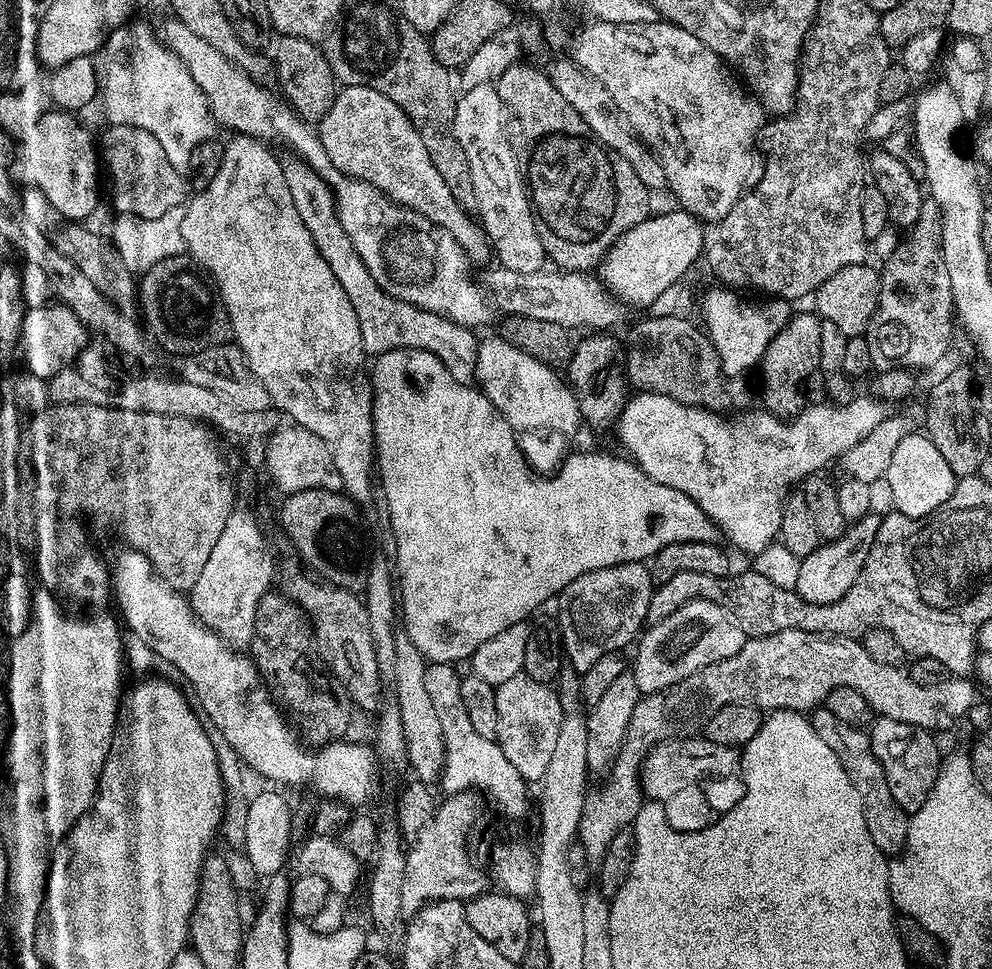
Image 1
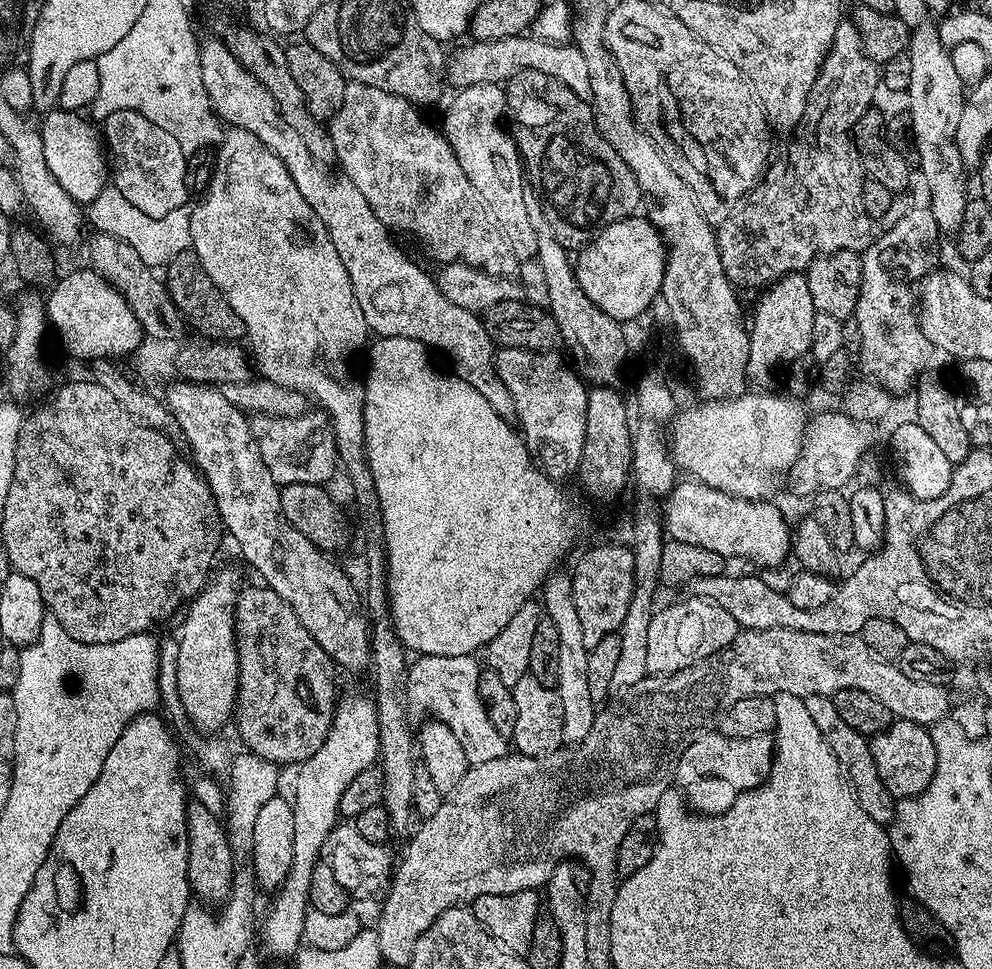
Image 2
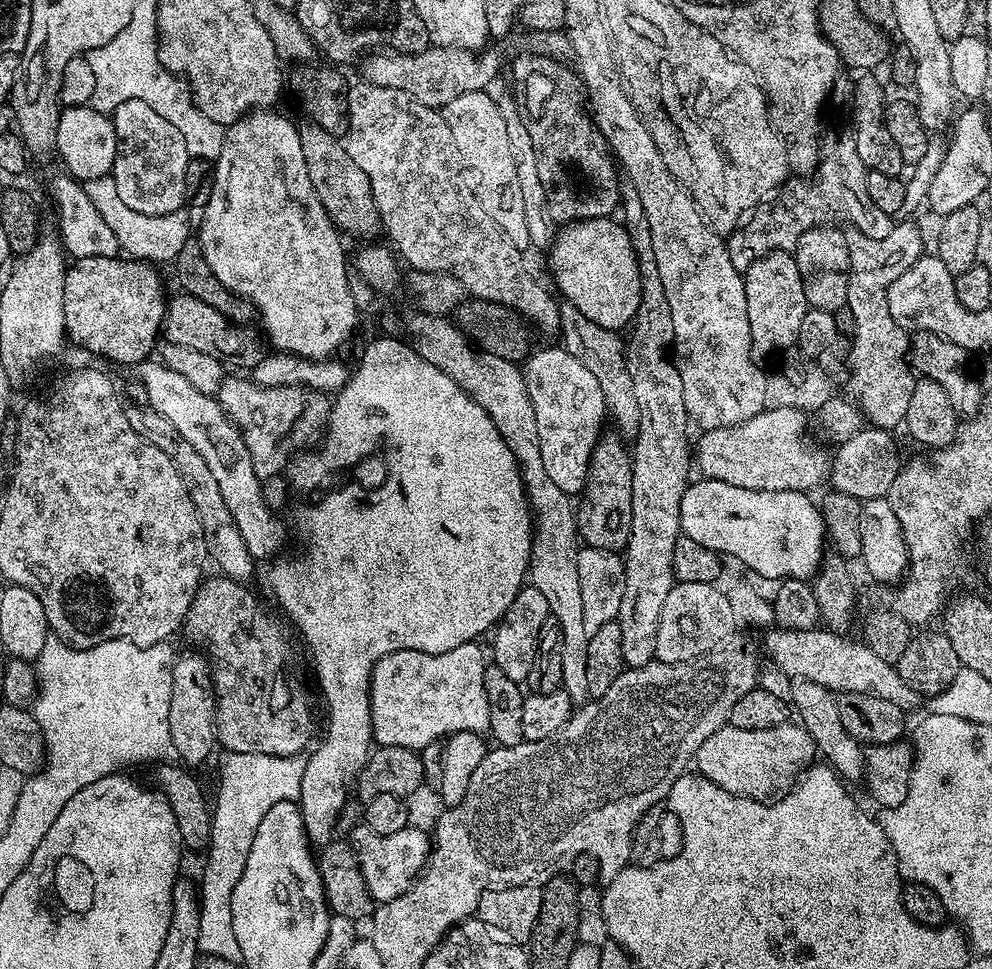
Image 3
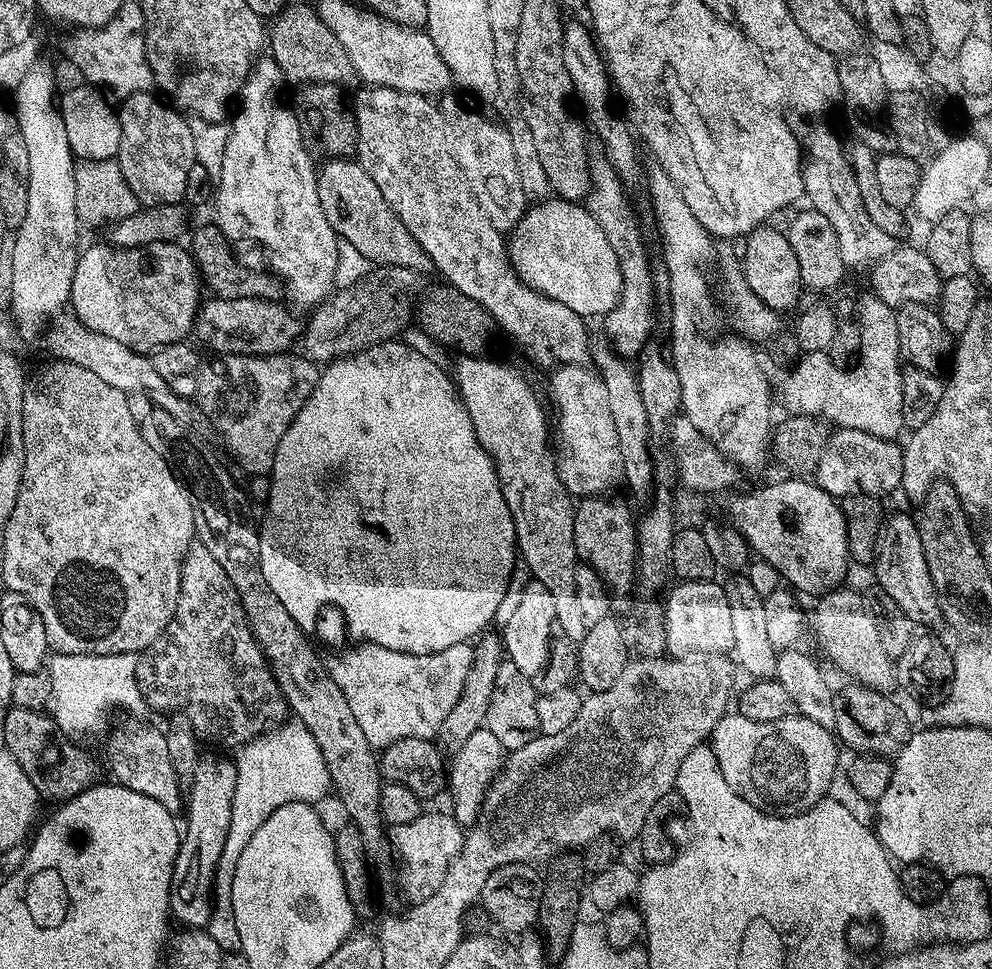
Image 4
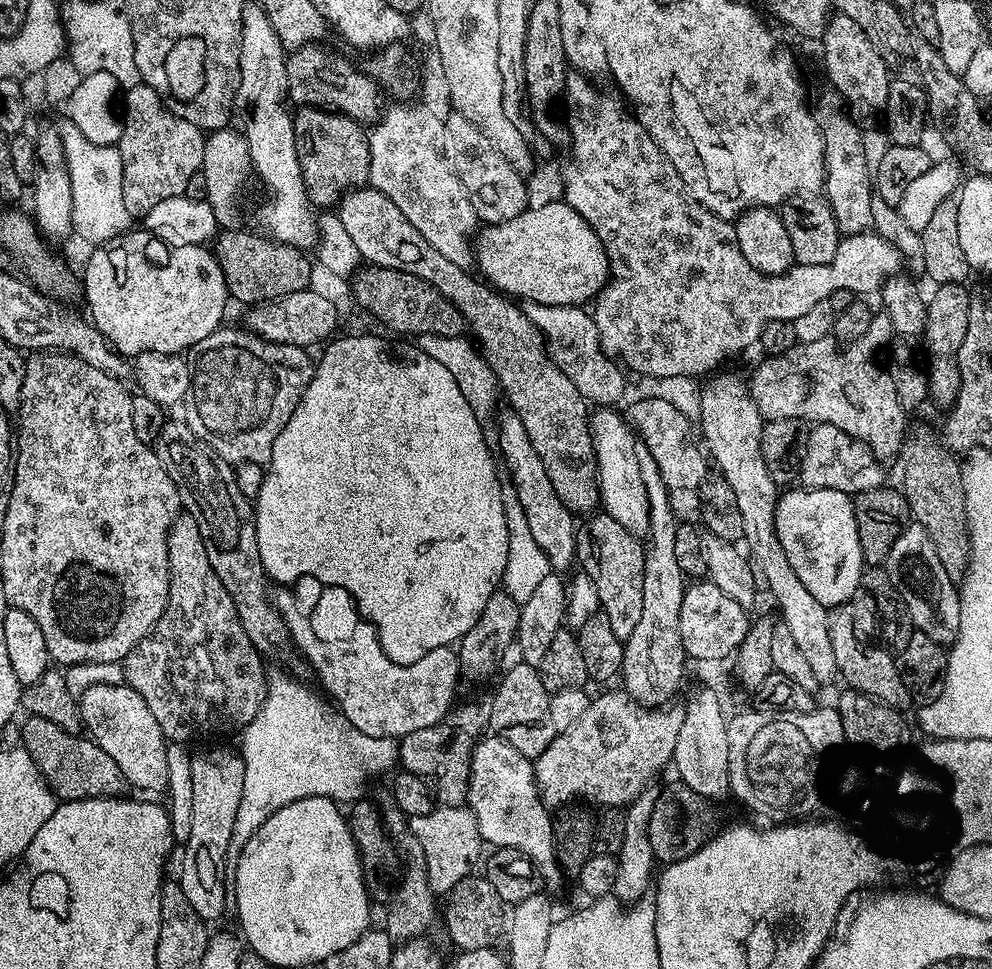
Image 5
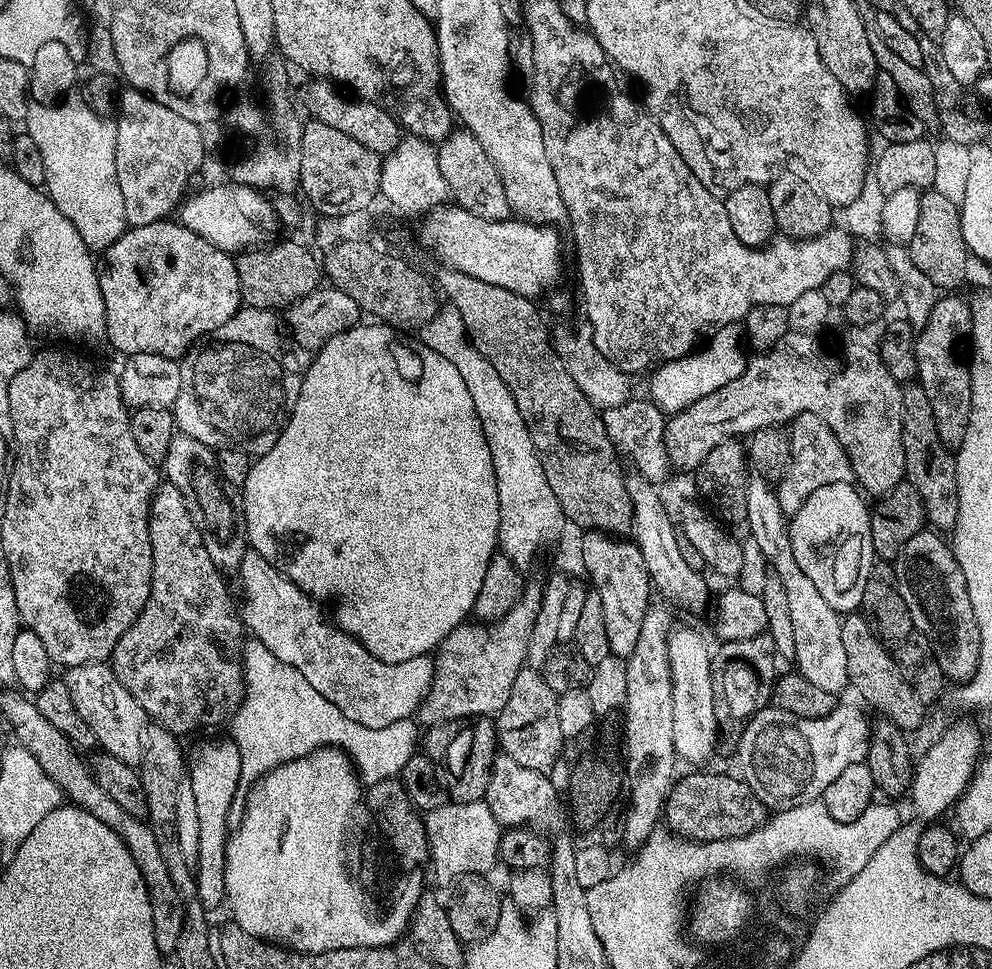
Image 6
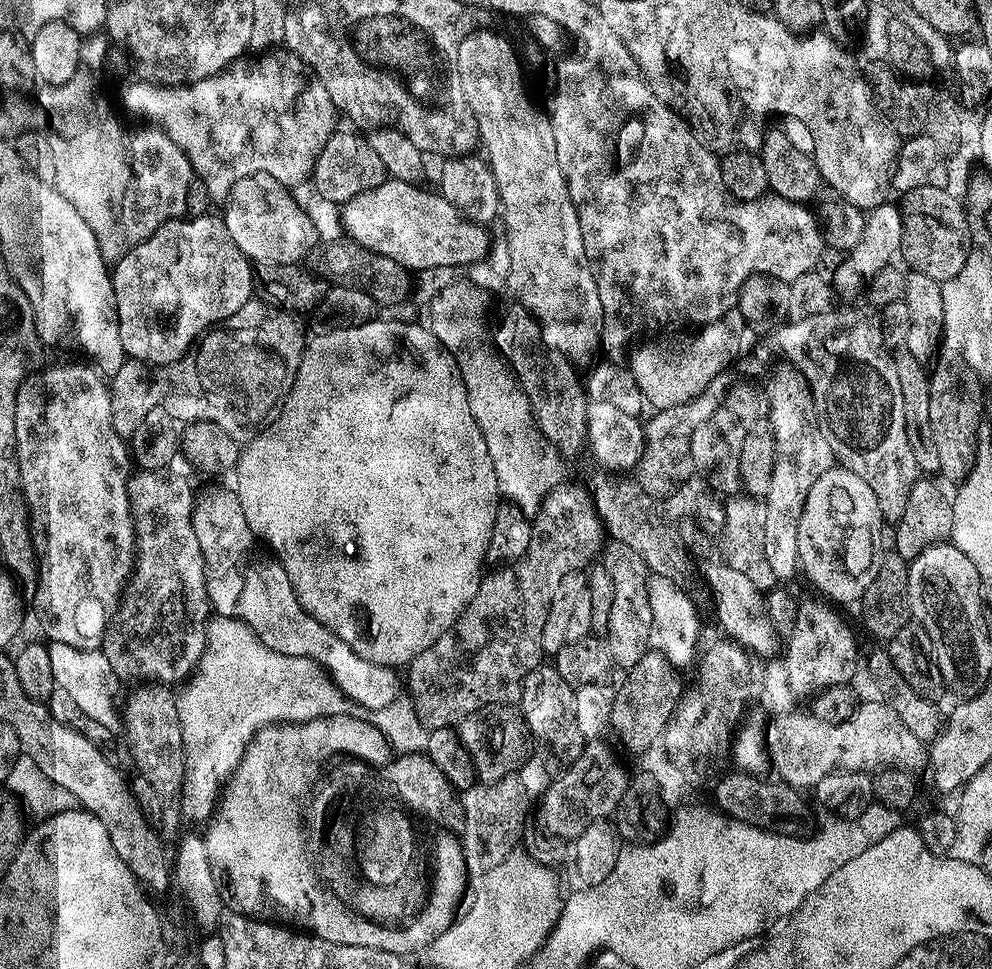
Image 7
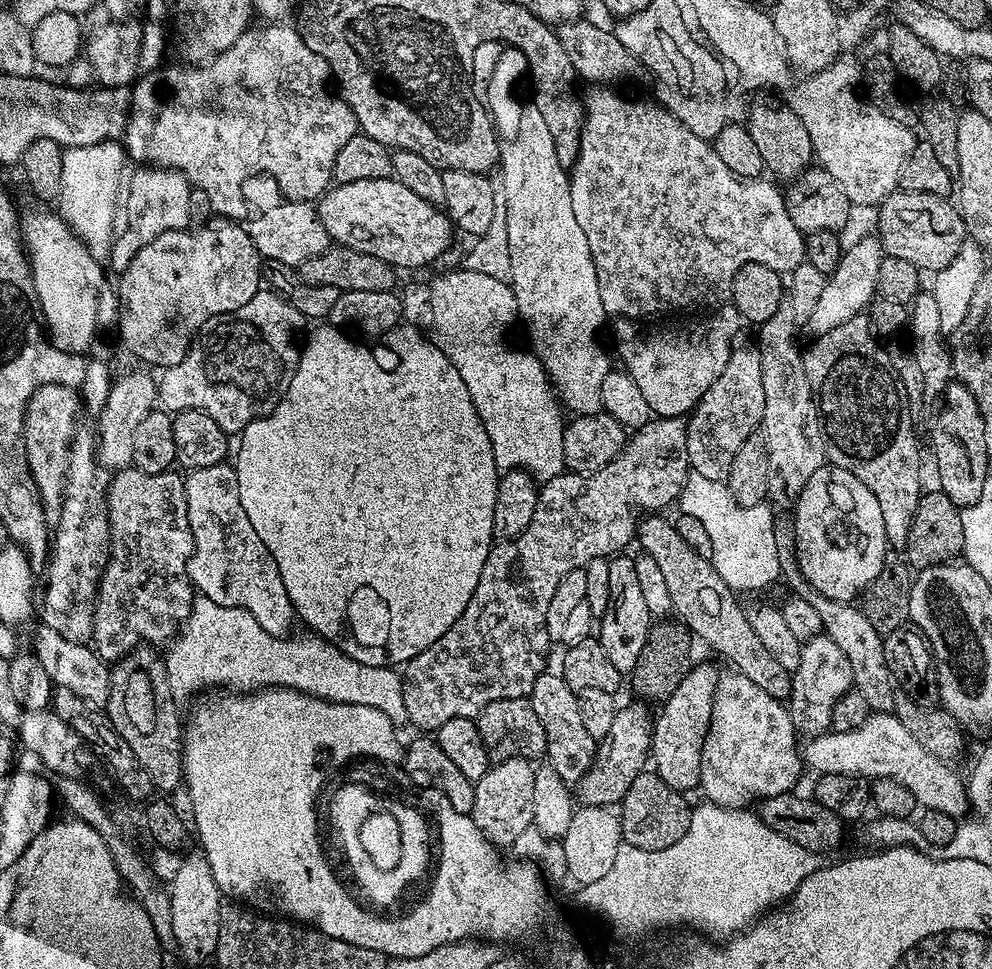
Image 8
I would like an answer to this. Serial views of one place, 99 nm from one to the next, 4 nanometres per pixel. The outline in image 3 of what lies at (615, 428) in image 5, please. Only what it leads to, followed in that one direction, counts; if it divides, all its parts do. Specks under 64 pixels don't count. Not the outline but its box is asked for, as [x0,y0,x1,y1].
[522,346,606,497]

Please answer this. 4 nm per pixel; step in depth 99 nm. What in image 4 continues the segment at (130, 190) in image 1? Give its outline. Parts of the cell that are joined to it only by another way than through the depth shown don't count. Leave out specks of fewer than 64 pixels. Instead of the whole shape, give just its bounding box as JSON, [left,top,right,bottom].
[118,90,197,205]

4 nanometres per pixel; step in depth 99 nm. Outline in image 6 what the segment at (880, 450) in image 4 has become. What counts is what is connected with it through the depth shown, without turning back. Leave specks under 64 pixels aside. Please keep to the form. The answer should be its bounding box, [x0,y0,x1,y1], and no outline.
[776,412,855,517]

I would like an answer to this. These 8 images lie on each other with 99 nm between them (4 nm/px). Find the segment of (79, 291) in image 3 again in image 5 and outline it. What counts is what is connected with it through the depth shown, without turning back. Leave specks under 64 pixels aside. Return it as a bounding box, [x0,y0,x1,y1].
[84,230,230,358]

